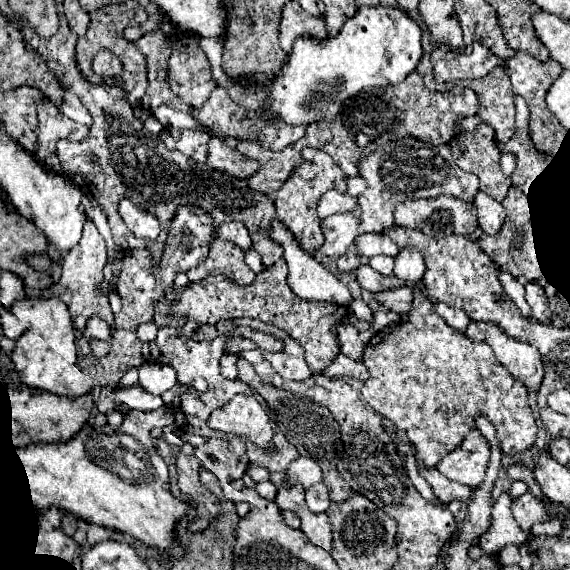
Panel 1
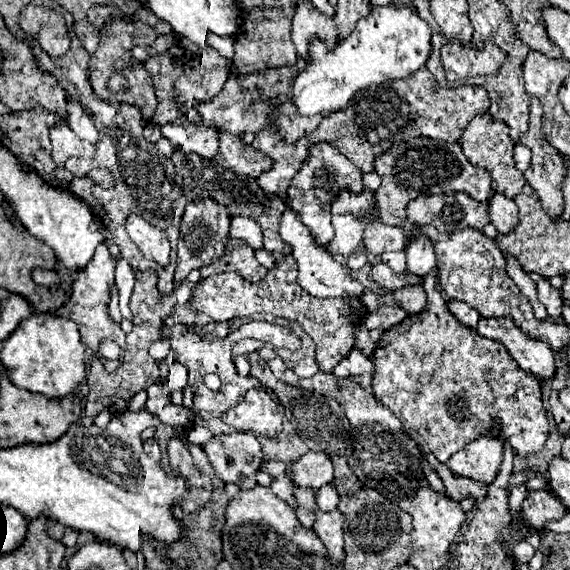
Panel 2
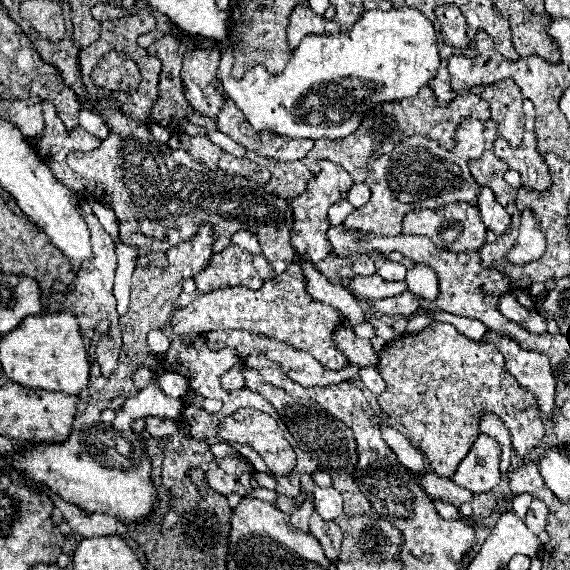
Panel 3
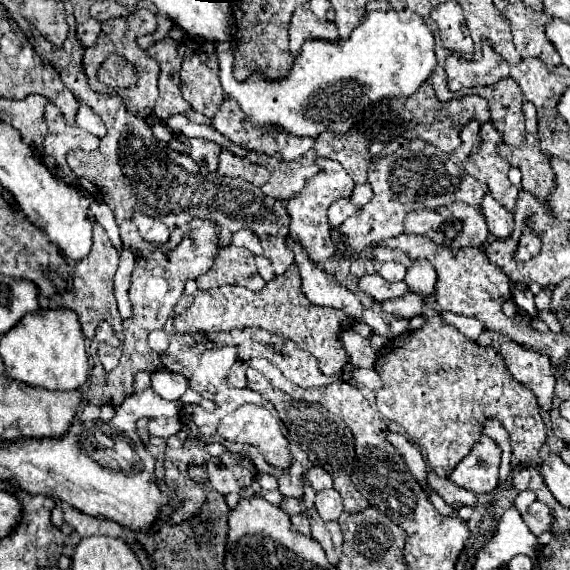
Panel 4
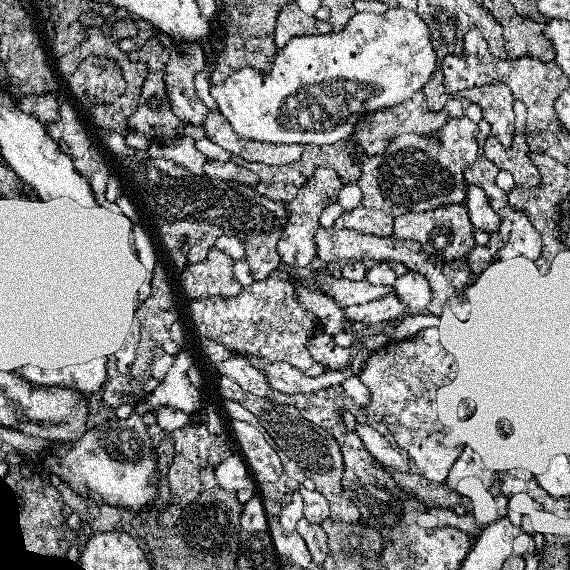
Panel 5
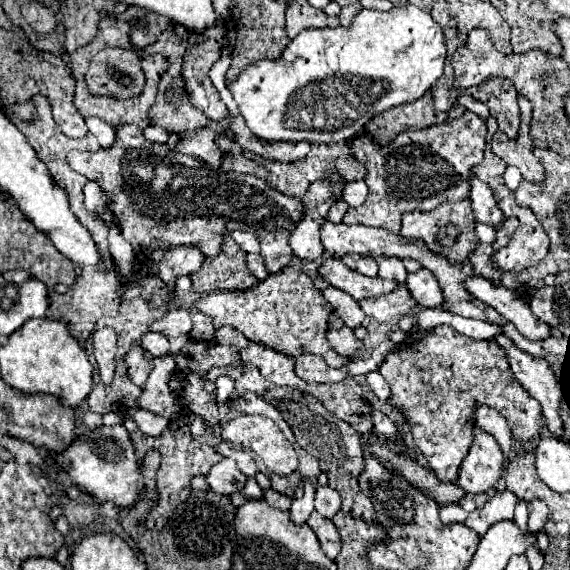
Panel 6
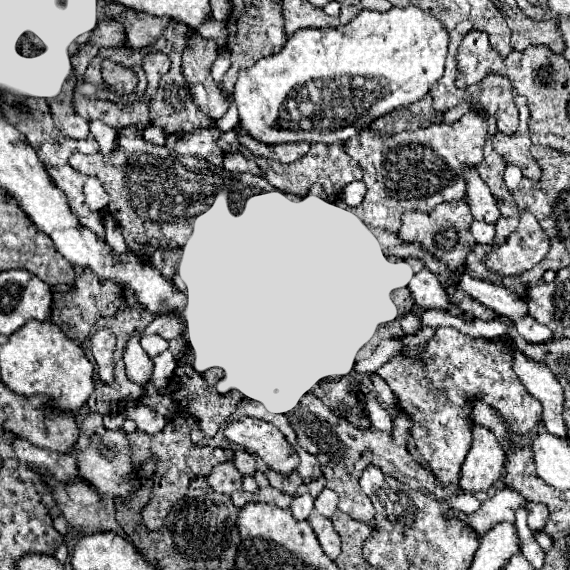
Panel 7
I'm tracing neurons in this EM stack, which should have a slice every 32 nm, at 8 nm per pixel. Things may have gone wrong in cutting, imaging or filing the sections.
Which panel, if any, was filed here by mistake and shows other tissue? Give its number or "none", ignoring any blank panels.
none

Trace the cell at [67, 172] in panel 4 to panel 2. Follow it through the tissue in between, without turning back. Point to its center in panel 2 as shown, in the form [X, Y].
[65, 144]

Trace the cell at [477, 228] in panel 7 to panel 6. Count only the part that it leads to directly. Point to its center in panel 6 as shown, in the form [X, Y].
[487, 234]

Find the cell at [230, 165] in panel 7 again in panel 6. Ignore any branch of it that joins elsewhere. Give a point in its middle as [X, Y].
[230, 163]

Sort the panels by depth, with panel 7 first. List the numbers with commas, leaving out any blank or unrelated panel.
7, 6, 5, 3, 4, 1, 2

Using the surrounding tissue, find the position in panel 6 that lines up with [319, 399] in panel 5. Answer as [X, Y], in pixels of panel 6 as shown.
[340, 391]

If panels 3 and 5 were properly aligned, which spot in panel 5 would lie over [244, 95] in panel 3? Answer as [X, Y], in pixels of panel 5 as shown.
[229, 101]

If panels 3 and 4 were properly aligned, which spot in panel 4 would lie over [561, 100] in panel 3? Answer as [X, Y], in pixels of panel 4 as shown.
[561, 100]

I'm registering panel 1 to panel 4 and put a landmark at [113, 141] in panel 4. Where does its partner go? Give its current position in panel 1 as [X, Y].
[102, 133]

